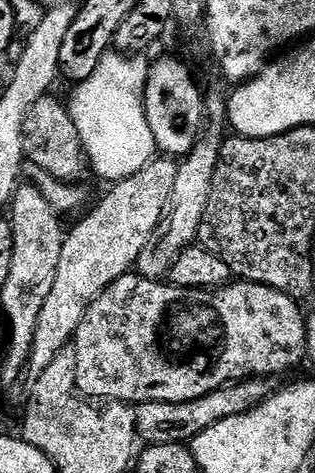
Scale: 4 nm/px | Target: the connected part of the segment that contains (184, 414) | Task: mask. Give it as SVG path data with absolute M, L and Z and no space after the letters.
M247 378L243 382L232 382L229 386L222 386L217 388L213 392L209 392L205 396L201 396L197 400L189 400L188 402L140 402L134 407L135 412L135 433L140 439L144 438L144 443L160 446L161 444L190 444L192 440L196 438L201 432L205 432L205 428L213 428L213 424L221 424L221 420L229 420L229 416L241 416L241 412L249 412L253 408L260 406L263 401L265 401L269 395L273 392L272 383L265 378Z

